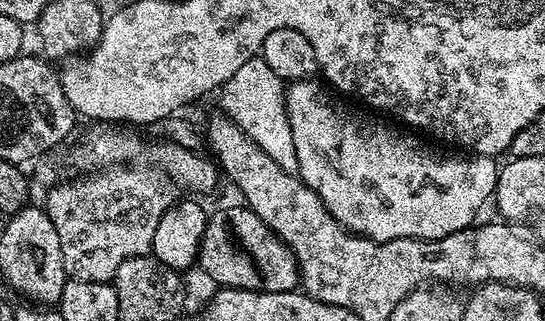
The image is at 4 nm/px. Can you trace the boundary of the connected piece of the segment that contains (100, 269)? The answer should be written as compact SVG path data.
M107 167L95 171L97 173L92 177L83 177L68 185L56 184L48 192L52 193L47 197L45 208L49 219L53 219L57 239L61 239L61 259L70 280L110 282L125 259L150 254L157 223L161 223L161 215L165 215L167 208L173 204L173 196L161 182L131 168L135 167Z

